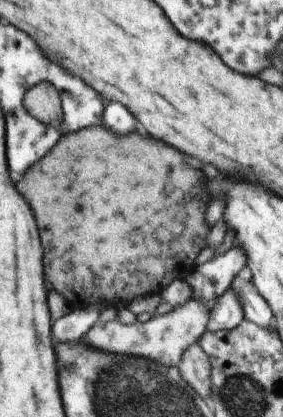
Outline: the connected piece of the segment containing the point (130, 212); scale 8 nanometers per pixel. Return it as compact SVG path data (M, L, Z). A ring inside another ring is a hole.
M104 127L80 129L78 133L62 137L62 141L54 145L54 153L38 161L18 183L18 193L34 205L34 217L38 217L38 229L42 229L42 241L46 241L46 285L60 293L72 309L85 308L88 303L118 309L140 295L160 294L170 281L166 277L156 279L158 275L172 275L172 265L174 275L178 275L182 269L178 263L194 263L208 233L205 216L210 197L202 189L204 175L188 165L184 157L182 163L176 165L174 151L176 149L160 141L144 141L138 133L114 137ZM48 199L58 201L50 205Z

